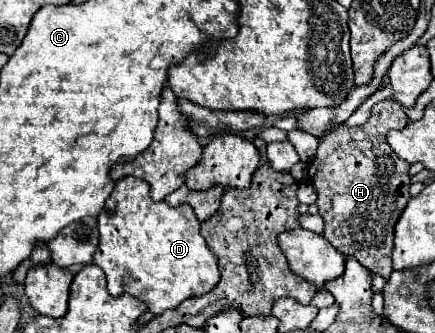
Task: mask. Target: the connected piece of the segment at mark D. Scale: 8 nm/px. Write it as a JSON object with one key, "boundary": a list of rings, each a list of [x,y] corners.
{"boundary":[[[124,177],[116,183],[106,207],[98,215],[98,229],[100,243],[98,251],[94,253],[94,265],[106,273],[108,293],[112,297],[128,293],[146,303],[152,315],[162,315],[168,309],[176,309],[184,299],[206,295],[218,285],[218,257],[208,249],[204,237],[200,235],[200,223],[194,211],[188,205],[170,207],[164,201],[154,203],[150,197],[150,187],[142,179]]]}

